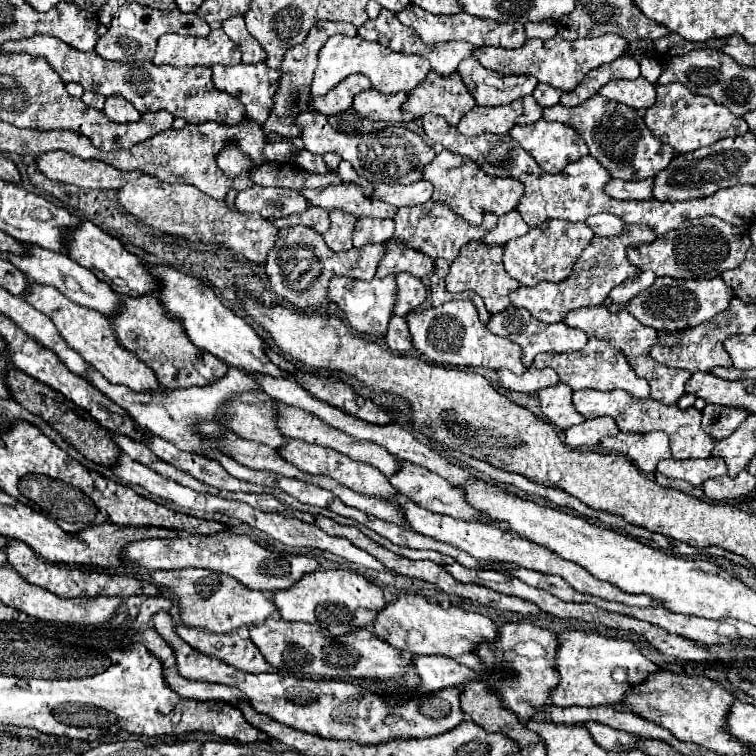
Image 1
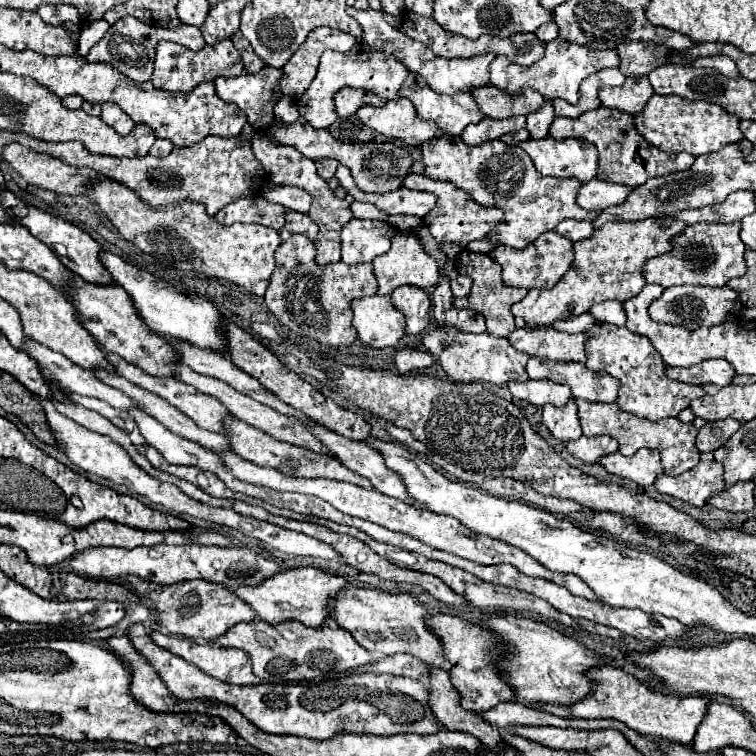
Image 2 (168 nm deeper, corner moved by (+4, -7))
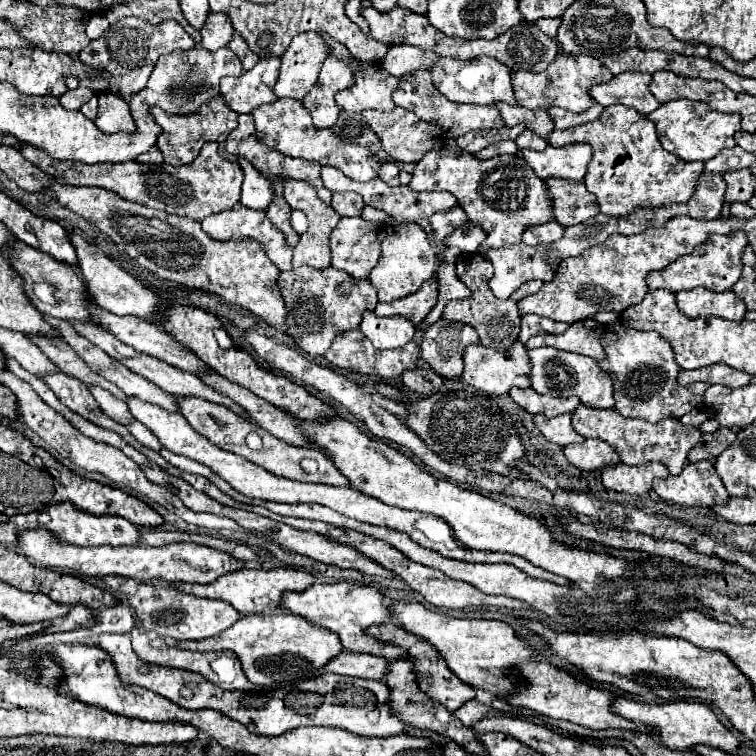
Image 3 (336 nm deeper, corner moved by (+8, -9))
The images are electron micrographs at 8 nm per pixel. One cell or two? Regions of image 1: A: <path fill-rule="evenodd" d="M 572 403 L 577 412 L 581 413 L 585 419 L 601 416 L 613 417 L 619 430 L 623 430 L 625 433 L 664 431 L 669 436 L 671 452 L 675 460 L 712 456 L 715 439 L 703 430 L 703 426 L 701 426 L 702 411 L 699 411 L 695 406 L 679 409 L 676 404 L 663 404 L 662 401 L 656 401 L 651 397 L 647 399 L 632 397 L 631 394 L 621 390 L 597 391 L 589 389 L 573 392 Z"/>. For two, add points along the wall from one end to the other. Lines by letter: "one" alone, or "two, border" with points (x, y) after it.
A: one

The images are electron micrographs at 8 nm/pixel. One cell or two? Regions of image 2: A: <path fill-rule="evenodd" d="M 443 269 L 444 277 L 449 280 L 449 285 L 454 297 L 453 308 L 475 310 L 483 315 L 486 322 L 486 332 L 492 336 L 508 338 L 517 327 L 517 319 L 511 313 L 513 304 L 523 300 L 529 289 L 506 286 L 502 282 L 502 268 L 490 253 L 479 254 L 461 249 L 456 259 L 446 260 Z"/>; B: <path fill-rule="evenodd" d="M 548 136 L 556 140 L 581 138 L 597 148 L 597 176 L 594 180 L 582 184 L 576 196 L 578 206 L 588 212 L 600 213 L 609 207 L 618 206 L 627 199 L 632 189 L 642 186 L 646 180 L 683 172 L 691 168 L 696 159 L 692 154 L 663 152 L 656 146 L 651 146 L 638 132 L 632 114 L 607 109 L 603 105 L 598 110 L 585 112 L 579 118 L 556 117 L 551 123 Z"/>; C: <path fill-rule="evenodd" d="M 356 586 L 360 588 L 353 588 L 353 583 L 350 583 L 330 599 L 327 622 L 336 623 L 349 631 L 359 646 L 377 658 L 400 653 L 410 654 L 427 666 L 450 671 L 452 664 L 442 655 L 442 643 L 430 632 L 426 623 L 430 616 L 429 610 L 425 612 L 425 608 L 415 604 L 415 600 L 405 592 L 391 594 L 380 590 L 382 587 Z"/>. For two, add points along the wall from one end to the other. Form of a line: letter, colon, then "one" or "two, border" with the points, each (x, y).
A: two, border (454, 259), (456, 268), (472, 281), (470, 292), (467, 295), (454, 298)
B: two, border (596, 177), (615, 183), (622, 183), (632, 188)
C: one

